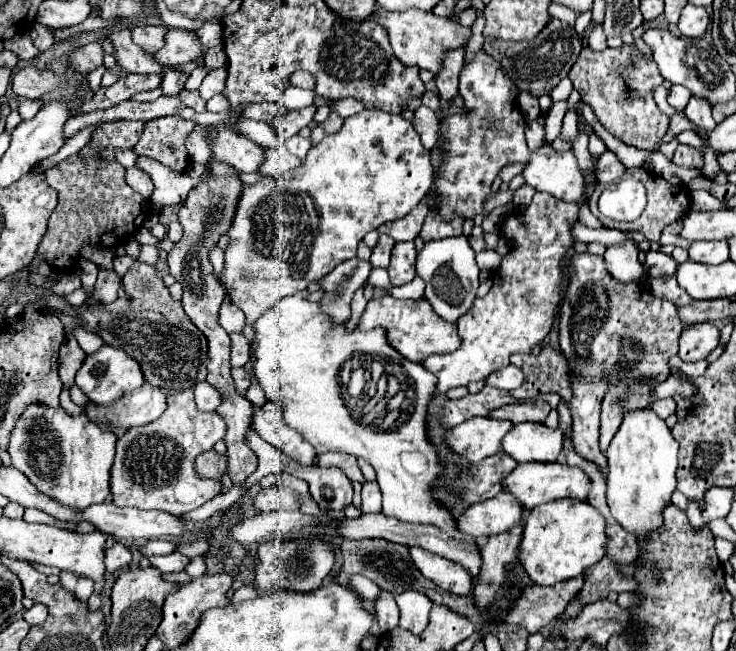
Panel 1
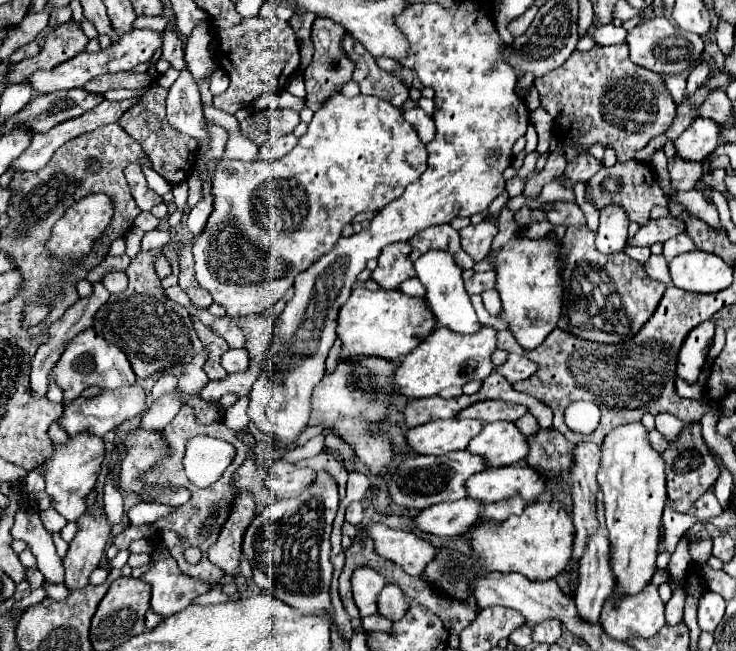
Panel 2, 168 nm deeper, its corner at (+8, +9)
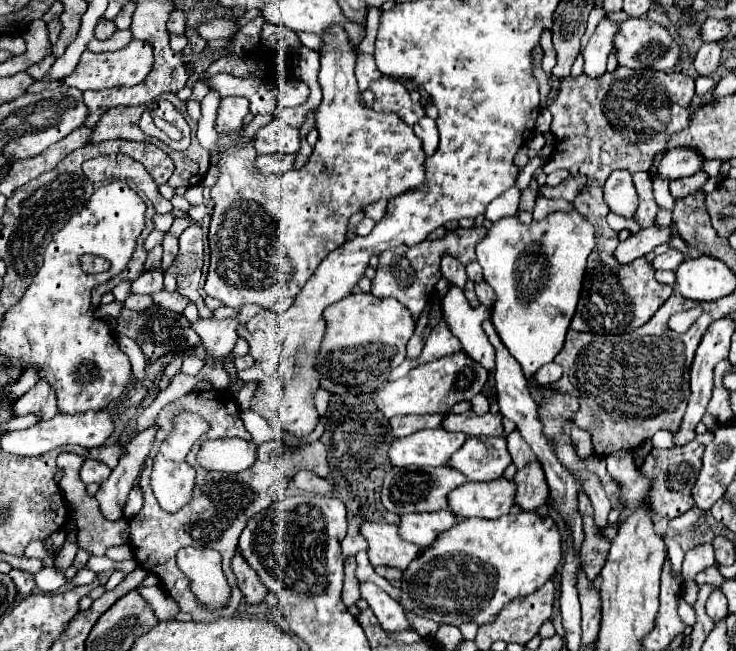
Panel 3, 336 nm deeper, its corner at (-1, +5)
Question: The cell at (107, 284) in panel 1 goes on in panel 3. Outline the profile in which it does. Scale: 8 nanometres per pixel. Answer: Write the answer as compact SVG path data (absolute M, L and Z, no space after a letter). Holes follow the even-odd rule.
M38 382L30 392L26 392L20 400L16 400L14 416L24 414L36 414L40 420L50 420L58 414L56 394L54 390L50 390L48 382Z

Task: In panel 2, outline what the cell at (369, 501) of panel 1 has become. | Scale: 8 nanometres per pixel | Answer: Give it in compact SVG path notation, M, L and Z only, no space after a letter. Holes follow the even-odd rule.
M351 502L351 504L347 506L345 520L347 520L347 522L351 522L351 524L355 526L355 524L359 524L359 522L361 522L361 518L363 518L363 506L361 506L361 502Z

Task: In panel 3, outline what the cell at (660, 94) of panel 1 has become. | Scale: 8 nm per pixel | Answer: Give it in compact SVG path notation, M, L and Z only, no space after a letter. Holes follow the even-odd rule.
M698 76L696 78L696 94L698 96L704 96L706 92L714 90L714 86L716 86L716 80L712 76Z

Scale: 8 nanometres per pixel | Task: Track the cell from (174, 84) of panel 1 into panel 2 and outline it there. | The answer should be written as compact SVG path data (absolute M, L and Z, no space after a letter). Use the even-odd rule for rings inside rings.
M163 32L163 60L167 60L173 68L181 70L181 66L185 66L185 50L183 50L183 42L179 40L179 36L175 32Z

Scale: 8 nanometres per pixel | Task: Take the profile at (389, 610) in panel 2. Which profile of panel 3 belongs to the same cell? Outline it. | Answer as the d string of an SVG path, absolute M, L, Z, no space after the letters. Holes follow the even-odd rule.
M362 582L360 584L360 596L368 602L372 612L378 618L378 624L386 632L402 632L402 630L412 630L408 624L406 616L402 614L402 608L398 606L396 600L392 600L384 590L380 590L372 582Z

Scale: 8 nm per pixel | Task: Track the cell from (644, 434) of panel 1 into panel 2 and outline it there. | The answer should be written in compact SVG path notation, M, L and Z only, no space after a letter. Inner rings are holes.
M629 422L611 430L601 444L601 464L597 472L603 490L605 518L611 540L613 570L621 594L641 592L655 574L655 558L661 538L661 514L667 500L665 460L651 446L649 430L641 422Z

